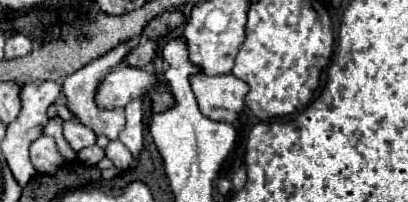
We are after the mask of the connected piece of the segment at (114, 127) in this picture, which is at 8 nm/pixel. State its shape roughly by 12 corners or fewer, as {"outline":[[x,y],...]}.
{"outline":[[130,42],[64,80],[68,108],[96,134],[116,140],[124,108],[100,108],[98,84],[132,50]]}

